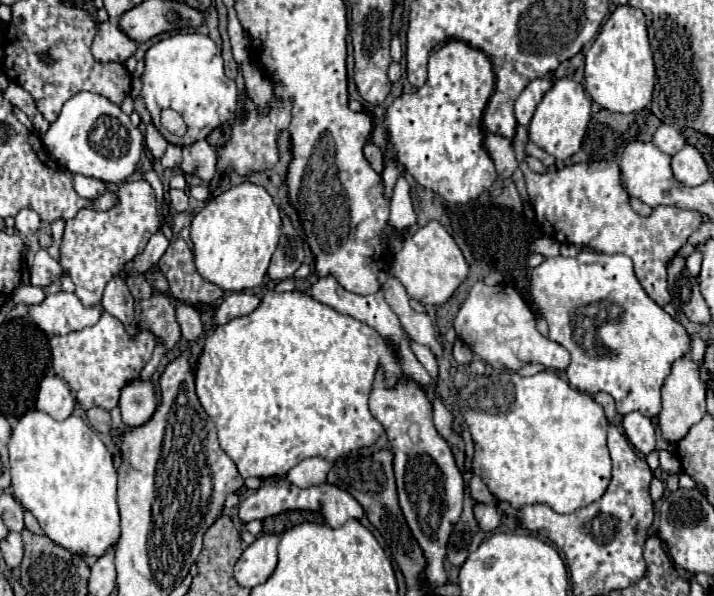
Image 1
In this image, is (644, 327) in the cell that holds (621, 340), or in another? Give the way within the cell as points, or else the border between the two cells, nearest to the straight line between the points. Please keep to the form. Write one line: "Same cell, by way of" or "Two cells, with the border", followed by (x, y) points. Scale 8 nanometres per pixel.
Same cell, by way of (633, 329)

